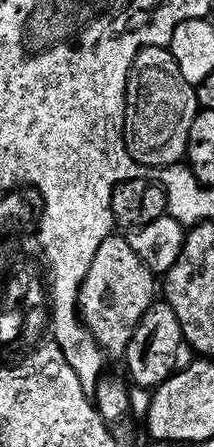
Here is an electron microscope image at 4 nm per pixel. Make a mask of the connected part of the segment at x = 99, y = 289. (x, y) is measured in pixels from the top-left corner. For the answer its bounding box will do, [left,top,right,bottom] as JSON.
[79,234,158,360]

